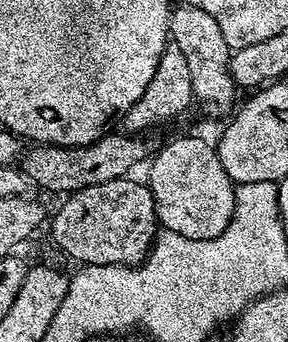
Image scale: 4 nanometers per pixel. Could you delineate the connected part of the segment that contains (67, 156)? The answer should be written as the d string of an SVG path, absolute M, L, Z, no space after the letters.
M111 132L99 136L92 144L83 144L77 148L67 148L61 144L25 147L18 167L21 172L27 174L35 187L37 184L48 192L64 192L63 194L71 194L86 186L98 186L102 182L127 177L131 173L128 171L135 164L143 165L149 159L148 144L140 134Z

